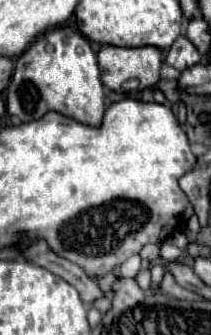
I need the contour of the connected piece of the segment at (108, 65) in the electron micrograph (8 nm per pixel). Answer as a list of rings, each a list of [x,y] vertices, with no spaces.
[[[102,46],[98,50],[98,66],[102,84],[110,90],[120,90],[124,80],[140,80],[140,90],[156,86],[160,80],[160,50],[154,46],[120,48]]]

